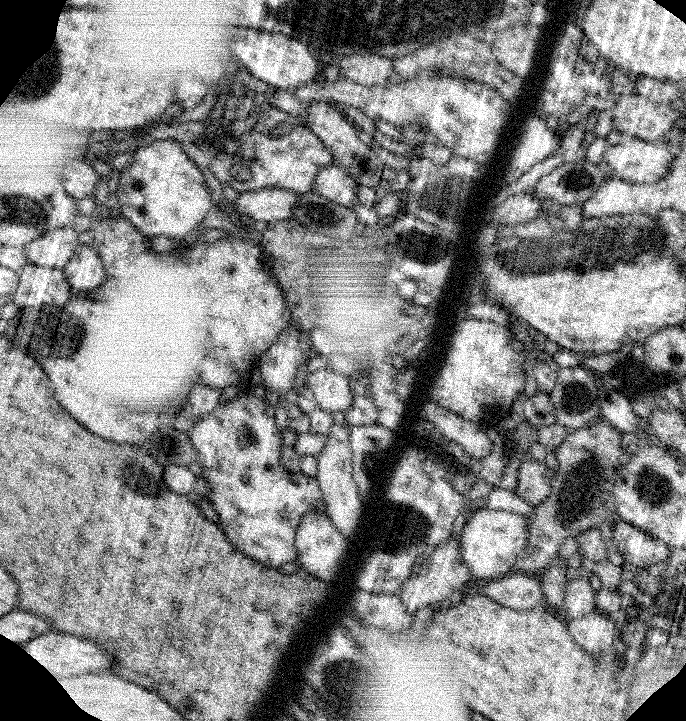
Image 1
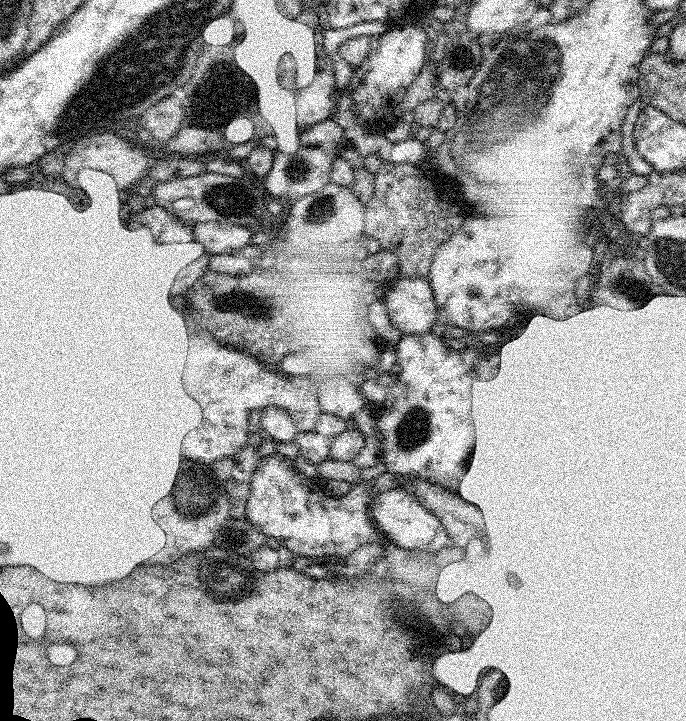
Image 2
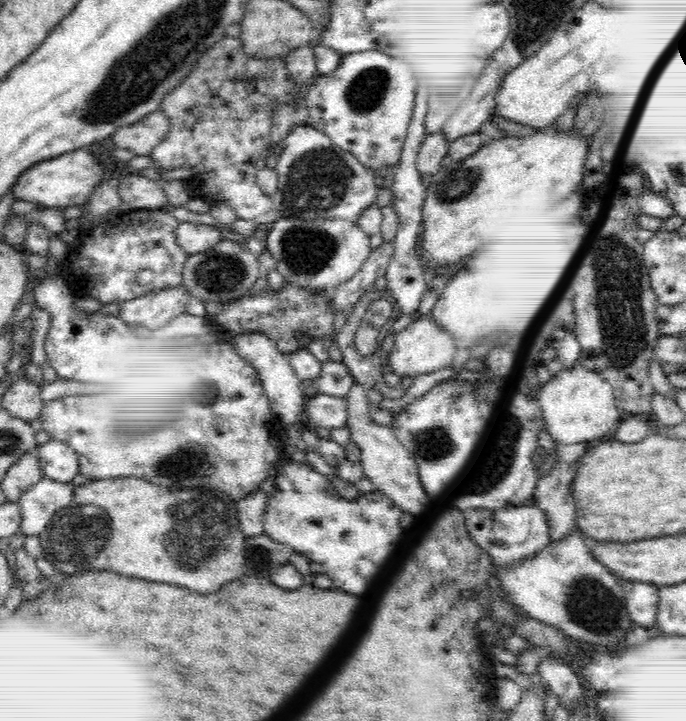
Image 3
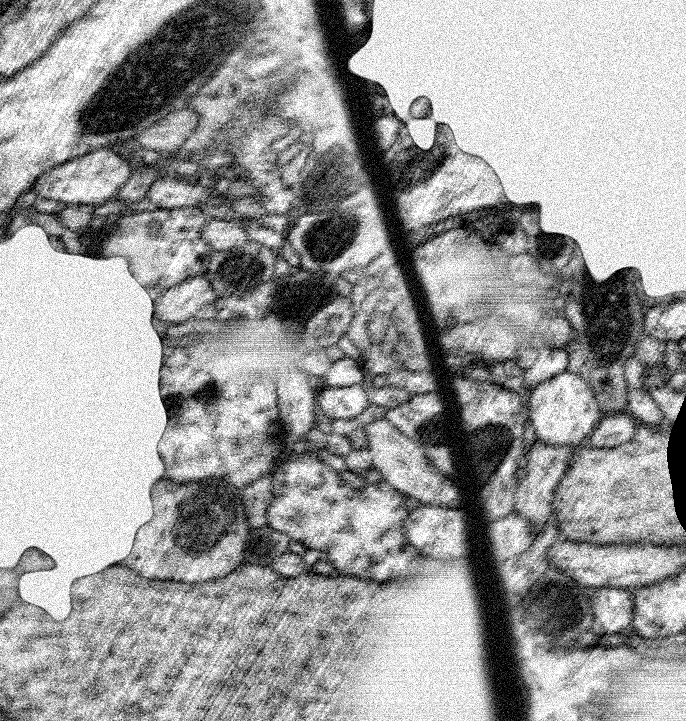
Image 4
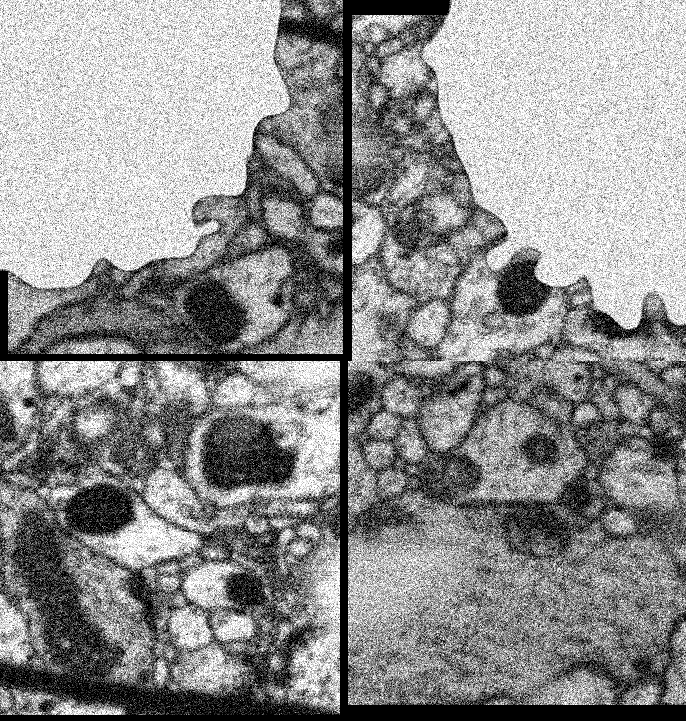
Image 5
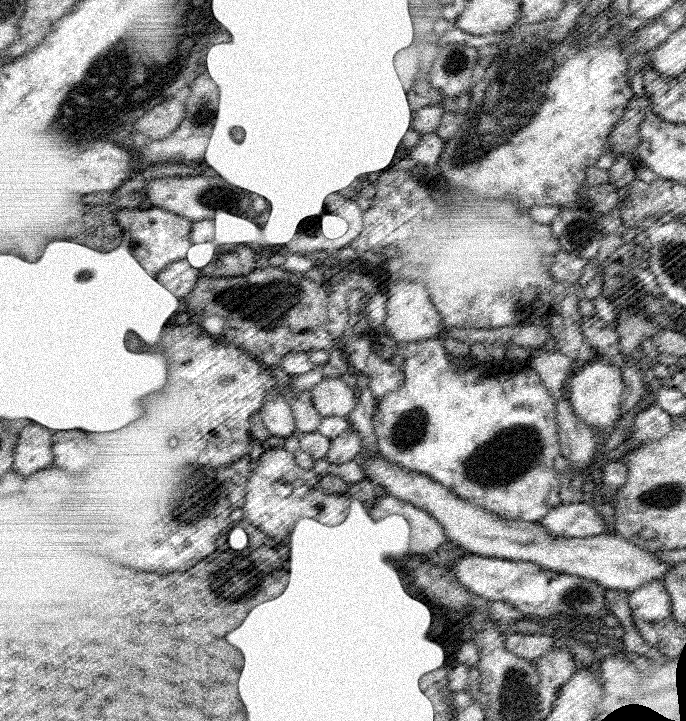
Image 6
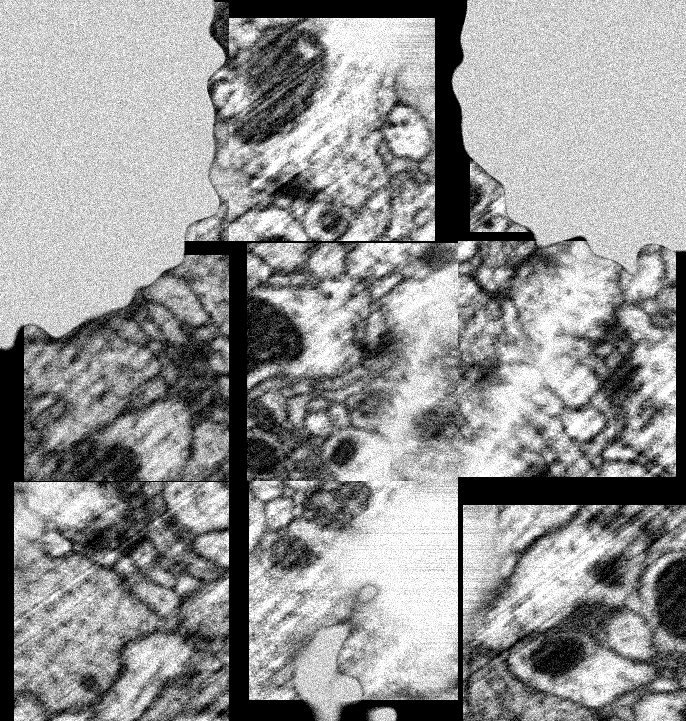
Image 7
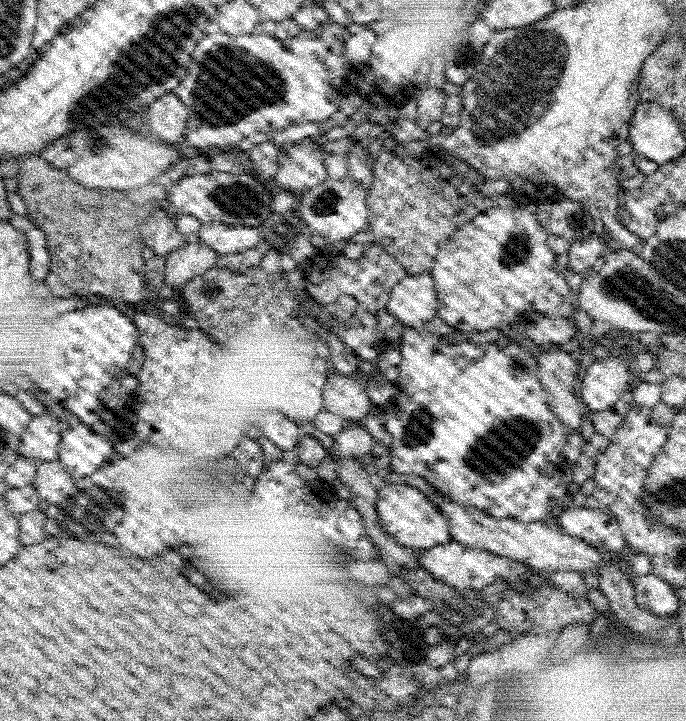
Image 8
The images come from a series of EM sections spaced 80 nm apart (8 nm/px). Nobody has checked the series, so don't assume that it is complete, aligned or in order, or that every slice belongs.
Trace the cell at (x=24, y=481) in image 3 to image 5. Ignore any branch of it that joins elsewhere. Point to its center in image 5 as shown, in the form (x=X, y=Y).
(x=401, y=398)

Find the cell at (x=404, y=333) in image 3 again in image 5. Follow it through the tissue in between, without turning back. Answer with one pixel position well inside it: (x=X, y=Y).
(x=429, y=324)

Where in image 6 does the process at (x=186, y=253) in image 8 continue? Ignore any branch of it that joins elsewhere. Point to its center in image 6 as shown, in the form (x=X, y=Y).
(x=174, y=283)

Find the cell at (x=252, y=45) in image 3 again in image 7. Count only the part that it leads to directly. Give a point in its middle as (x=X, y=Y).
(x=289, y=250)

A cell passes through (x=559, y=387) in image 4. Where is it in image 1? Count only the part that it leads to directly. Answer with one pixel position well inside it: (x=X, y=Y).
(x=492, y=541)

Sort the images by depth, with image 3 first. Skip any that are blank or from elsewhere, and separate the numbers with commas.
3, 4, 1, 6, 2, 8, 7, 5

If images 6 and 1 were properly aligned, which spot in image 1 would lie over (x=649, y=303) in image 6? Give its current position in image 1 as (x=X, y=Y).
(x=597, y=494)

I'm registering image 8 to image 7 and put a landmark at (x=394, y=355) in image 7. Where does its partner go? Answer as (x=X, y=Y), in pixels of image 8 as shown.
(x=379, y=99)

